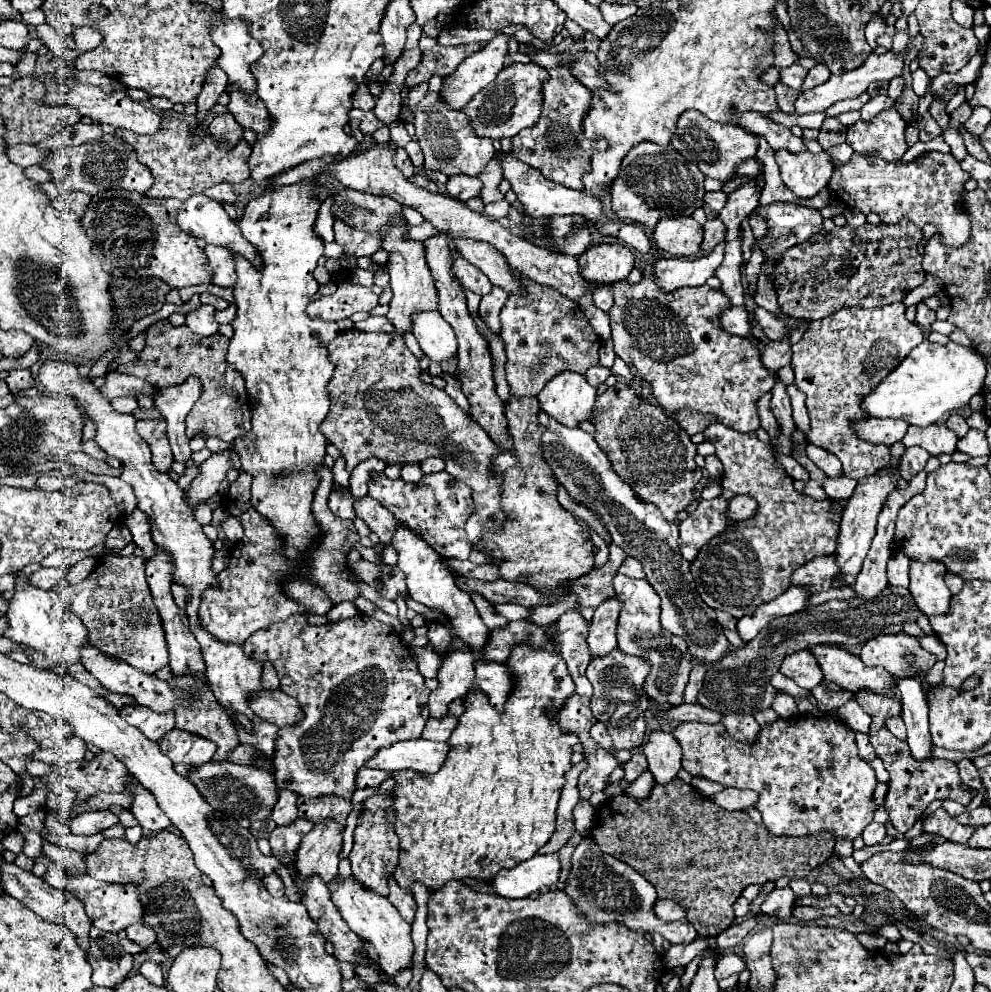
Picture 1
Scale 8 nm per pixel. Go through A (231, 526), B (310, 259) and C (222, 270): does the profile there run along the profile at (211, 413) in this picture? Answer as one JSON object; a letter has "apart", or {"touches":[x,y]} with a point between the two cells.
{"A":"apart","B":{"touches":[245,391]},"C":"apart"}

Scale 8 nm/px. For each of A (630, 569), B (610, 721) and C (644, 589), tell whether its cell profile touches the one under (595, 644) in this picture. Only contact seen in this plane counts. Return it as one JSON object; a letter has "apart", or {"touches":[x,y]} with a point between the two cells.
{"A":"apart","B":{"touches":[605,656]},"C":{"touches":[617,620]}}

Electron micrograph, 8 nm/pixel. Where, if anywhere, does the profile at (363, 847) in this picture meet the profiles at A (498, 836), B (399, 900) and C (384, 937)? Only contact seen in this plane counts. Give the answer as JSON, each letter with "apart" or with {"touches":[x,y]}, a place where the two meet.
{"A":{"touches":[397,834]},"B":{"touches":[389,888]},"C":{"touches":[368,889]}}

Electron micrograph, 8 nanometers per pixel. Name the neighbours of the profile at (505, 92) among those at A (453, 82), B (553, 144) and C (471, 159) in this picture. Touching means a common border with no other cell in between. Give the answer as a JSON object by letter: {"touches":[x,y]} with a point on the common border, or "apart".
{"A":{"touches":[483,89]},"B":{"touches":[540,106]},"C":{"touches":[473,129]}}

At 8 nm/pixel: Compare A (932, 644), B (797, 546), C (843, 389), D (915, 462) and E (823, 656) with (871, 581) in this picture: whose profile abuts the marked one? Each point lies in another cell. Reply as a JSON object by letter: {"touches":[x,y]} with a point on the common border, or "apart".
{"A":"apart","B":"apart","C":"apart","D":{"touches":[916,474]},"E":"apart"}

